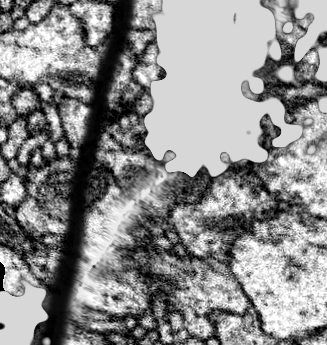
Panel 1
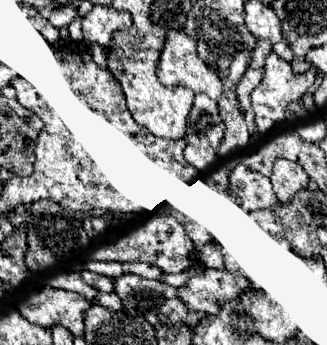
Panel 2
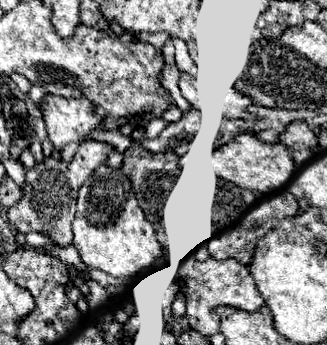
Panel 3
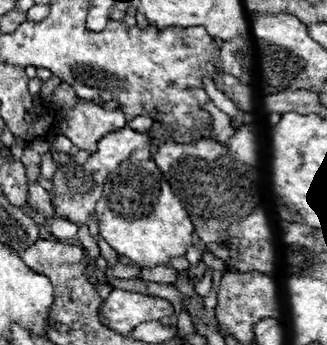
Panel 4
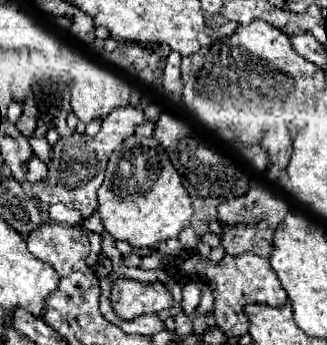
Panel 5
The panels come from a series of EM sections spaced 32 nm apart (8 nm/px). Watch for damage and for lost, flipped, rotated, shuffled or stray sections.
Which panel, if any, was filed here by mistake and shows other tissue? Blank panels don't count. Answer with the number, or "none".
2

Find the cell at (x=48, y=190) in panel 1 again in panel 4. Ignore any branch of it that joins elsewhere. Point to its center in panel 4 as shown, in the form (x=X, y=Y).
(x=77, y=190)

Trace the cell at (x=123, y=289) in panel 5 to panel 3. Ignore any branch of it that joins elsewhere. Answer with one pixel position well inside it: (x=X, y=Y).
(x=209, y=283)

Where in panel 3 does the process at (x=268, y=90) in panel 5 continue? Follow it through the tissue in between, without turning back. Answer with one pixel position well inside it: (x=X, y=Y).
(x=301, y=70)

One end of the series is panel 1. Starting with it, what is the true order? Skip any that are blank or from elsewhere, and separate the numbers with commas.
1, 3, 5, 4

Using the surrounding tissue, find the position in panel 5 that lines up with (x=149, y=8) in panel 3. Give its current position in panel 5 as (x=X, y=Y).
(x=143, y=14)

